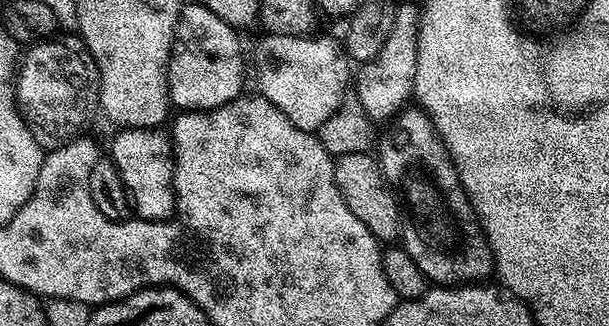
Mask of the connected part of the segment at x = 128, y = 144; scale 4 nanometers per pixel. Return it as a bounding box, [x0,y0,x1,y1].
[109,126,176,221]

